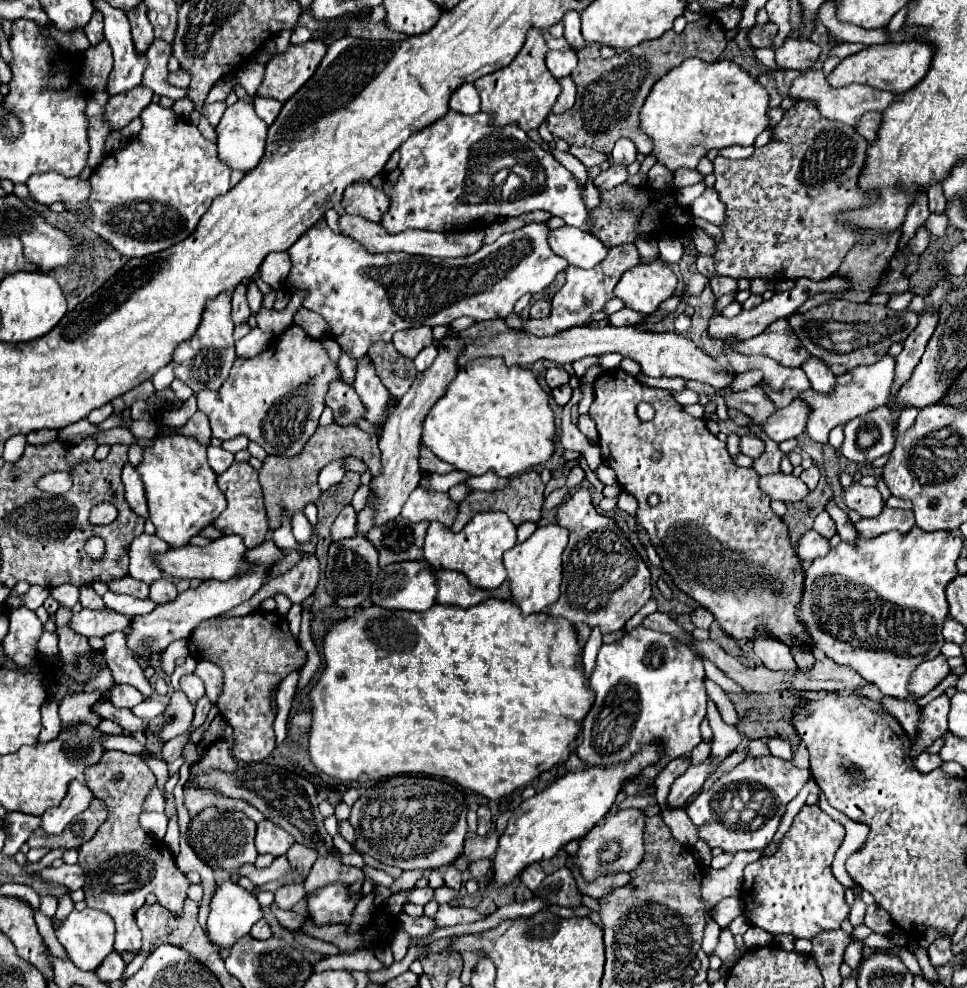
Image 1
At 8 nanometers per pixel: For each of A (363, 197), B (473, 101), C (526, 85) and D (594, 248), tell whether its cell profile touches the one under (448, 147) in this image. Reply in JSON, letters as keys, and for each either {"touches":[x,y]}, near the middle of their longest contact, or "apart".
{"A":{"touches":[389,204]},"B":{"touches":[464,113]},"C":{"touches":[504,125]},"D":{"touches":[578,228]}}

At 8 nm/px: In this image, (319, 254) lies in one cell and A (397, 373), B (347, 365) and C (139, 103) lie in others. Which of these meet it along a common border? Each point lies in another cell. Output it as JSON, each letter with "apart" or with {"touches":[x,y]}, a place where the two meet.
{"A":{"touches":[376,342]},"B":{"touches":[349,355]},"C":"apart"}

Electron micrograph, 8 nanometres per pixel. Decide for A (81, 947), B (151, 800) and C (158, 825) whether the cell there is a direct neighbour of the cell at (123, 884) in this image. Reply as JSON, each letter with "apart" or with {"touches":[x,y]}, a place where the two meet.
{"A":{"touches":[111,919]},"B":{"touches":[146,796]},"C":{"touches":[145,830]}}

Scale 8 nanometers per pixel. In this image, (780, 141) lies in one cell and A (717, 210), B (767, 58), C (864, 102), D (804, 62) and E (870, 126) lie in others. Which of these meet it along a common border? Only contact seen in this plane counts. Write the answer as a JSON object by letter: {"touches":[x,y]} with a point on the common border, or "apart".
{"A":{"touches":[723,203]},"B":"apart","C":{"touches":[824,115]},"D":"apart","E":{"touches":[860,135]}}

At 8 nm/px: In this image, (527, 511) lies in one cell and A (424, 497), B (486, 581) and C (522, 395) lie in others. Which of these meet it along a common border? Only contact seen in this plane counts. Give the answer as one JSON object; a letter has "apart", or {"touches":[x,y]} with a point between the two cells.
{"A":{"touches":[455,515]},"B":{"touches":[480,513]},"C":{"touches":[519,473]}}

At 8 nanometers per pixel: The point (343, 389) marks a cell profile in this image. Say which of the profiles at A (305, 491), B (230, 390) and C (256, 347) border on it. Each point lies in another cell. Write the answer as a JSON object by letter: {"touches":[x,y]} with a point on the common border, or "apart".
{"A":{"touches":[343,425]},"B":{"touches":[327,390]},"C":"apart"}

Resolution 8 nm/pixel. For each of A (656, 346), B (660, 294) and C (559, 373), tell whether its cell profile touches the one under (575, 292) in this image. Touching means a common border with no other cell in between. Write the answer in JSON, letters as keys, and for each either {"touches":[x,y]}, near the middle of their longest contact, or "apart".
{"A":{"touches":[554,333]},"B":{"touches":[621,276]},"C":"apart"}

